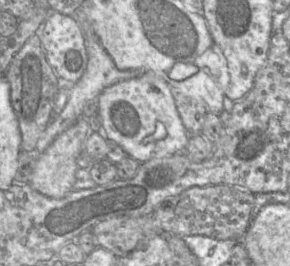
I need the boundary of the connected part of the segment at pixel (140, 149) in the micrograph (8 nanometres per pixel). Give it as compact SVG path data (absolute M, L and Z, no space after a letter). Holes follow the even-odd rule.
M152 72L105 88L99 95L99 113L103 119L103 134L106 139L117 143L140 163L184 152L190 137L177 110L172 88ZM160 121L164 123L163 128L167 134L163 139L156 139L153 135Z

